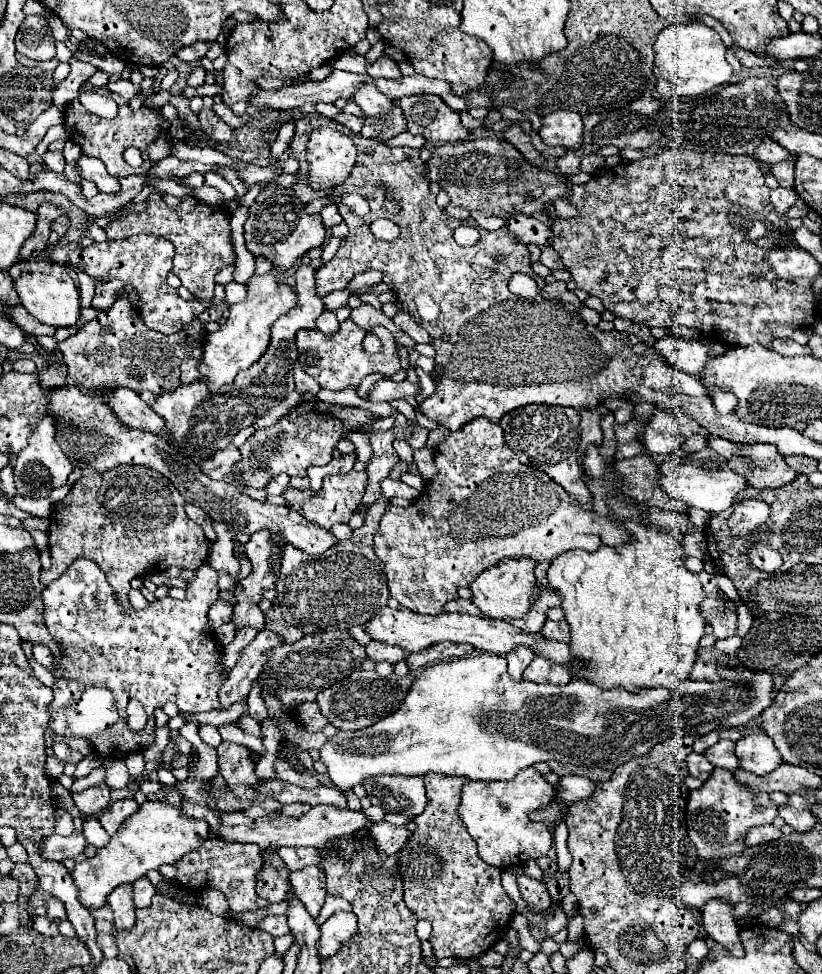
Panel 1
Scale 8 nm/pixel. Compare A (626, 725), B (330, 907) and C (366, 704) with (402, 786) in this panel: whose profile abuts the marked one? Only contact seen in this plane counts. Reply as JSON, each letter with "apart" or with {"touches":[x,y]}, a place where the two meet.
{"A":{"touches":[394,775]},"B":"apart","C":"apart"}

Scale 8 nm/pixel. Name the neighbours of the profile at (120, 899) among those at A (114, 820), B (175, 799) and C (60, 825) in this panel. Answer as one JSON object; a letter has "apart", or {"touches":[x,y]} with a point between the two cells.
{"A":"apart","B":"apart","C":"apart"}

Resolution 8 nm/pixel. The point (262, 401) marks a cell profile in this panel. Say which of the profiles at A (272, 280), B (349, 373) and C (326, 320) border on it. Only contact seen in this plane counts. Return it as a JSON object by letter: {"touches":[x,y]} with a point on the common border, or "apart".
{"A":{"touches":[261,354]},"B":{"touches":[295,339]},"C":{"touches":[318,317]}}

